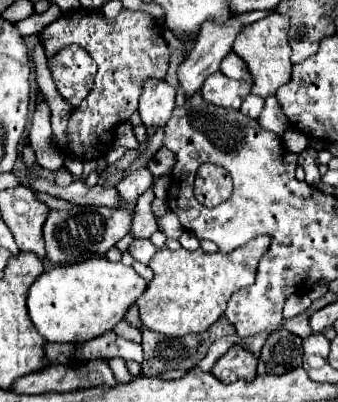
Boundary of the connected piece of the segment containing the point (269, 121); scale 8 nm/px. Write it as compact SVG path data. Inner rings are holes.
M274 95L264 99L264 109L262 109L260 117L258 117L258 123L264 129L270 129L270 131L274 131L278 135L282 135L282 131L288 129L290 123L288 123L288 119L286 119L284 111L280 109L280 103L278 103L278 99Z

